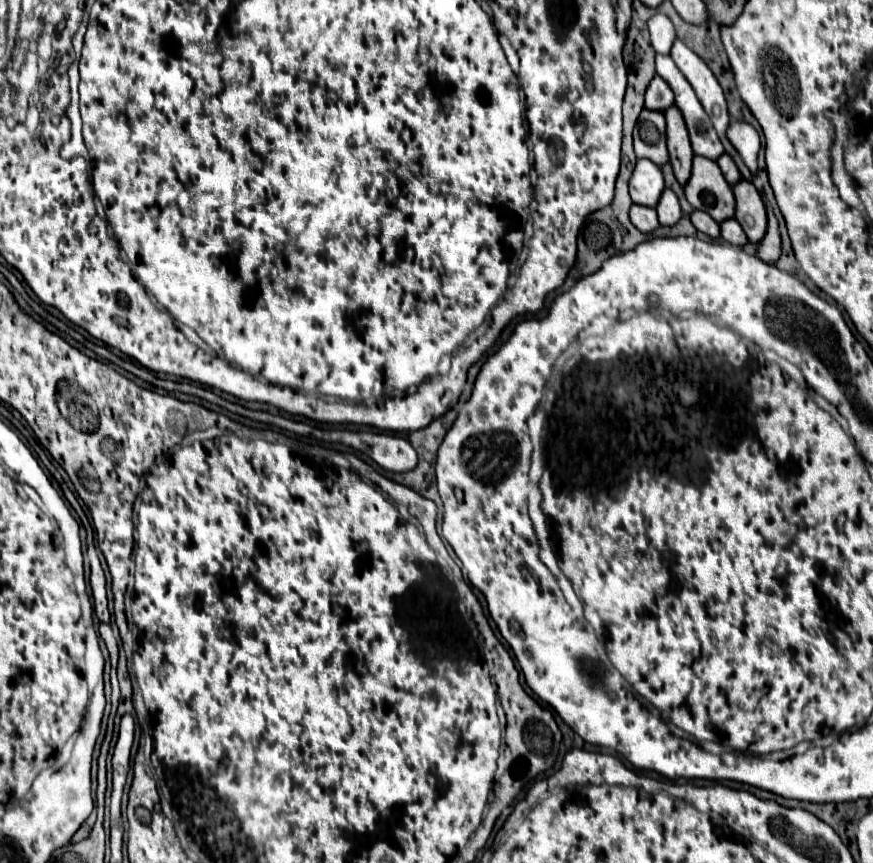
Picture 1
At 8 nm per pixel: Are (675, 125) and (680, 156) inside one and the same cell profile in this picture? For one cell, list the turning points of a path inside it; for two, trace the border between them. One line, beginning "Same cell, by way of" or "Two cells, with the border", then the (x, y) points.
Same cell, by way of (680, 154)

